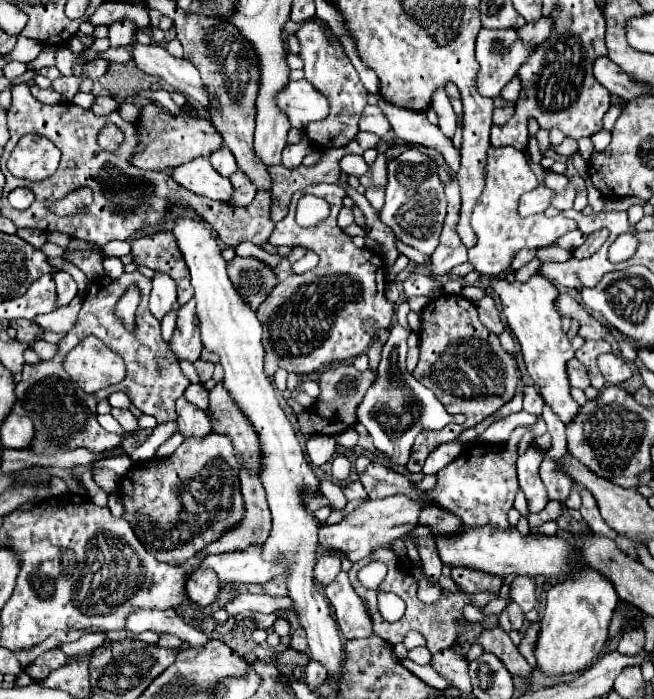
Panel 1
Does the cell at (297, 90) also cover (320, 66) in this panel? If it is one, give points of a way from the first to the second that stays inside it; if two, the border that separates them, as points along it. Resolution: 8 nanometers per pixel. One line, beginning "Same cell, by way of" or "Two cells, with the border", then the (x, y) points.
Two cells, with the border (304, 131), (307, 125), (321, 119), (326, 119), (328, 115), (327, 99), (305, 78)

